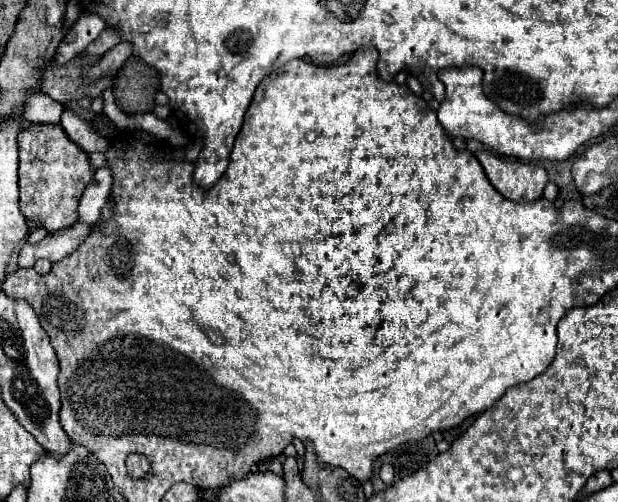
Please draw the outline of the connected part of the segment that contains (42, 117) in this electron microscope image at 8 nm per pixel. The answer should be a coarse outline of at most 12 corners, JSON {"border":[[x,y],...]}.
{"border":[[29,96],[25,120],[59,124],[63,106],[49,96]]}

